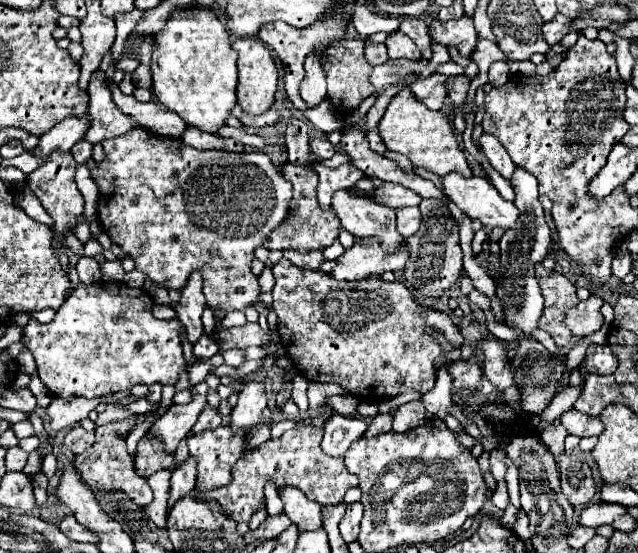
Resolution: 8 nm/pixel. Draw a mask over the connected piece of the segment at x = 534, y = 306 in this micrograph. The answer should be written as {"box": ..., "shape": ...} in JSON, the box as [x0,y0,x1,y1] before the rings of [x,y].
{"box":[494,168,550,332],"shape":[[[518,168],[510,180],[516,192],[516,208],[522,212],[518,226],[514,230],[506,230],[506,234],[500,238],[500,270],[494,276],[496,280],[496,296],[504,310],[504,324],[510,328],[518,328],[522,332],[534,332],[538,330],[538,320],[544,312],[544,298],[538,286],[538,280],[534,276],[534,266],[540,264],[550,248],[550,228],[546,224],[546,216],[542,210],[542,204],[538,200],[538,182],[536,178]]]}

